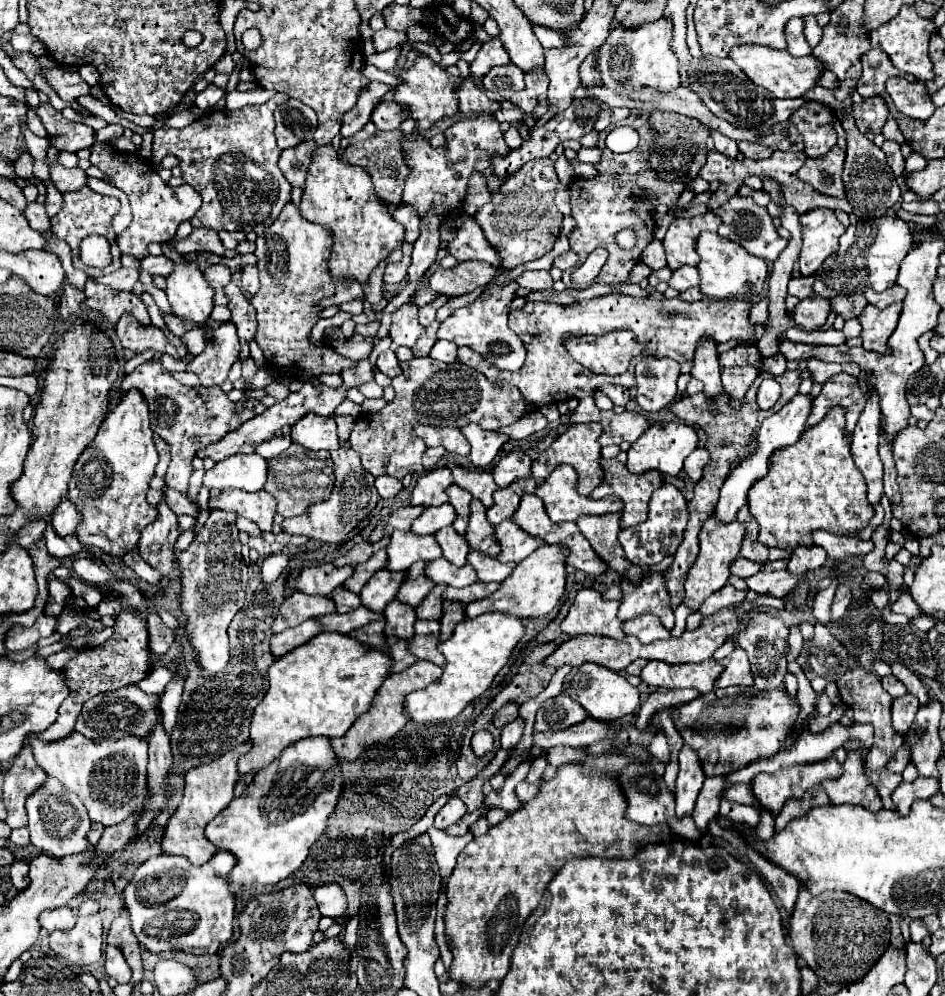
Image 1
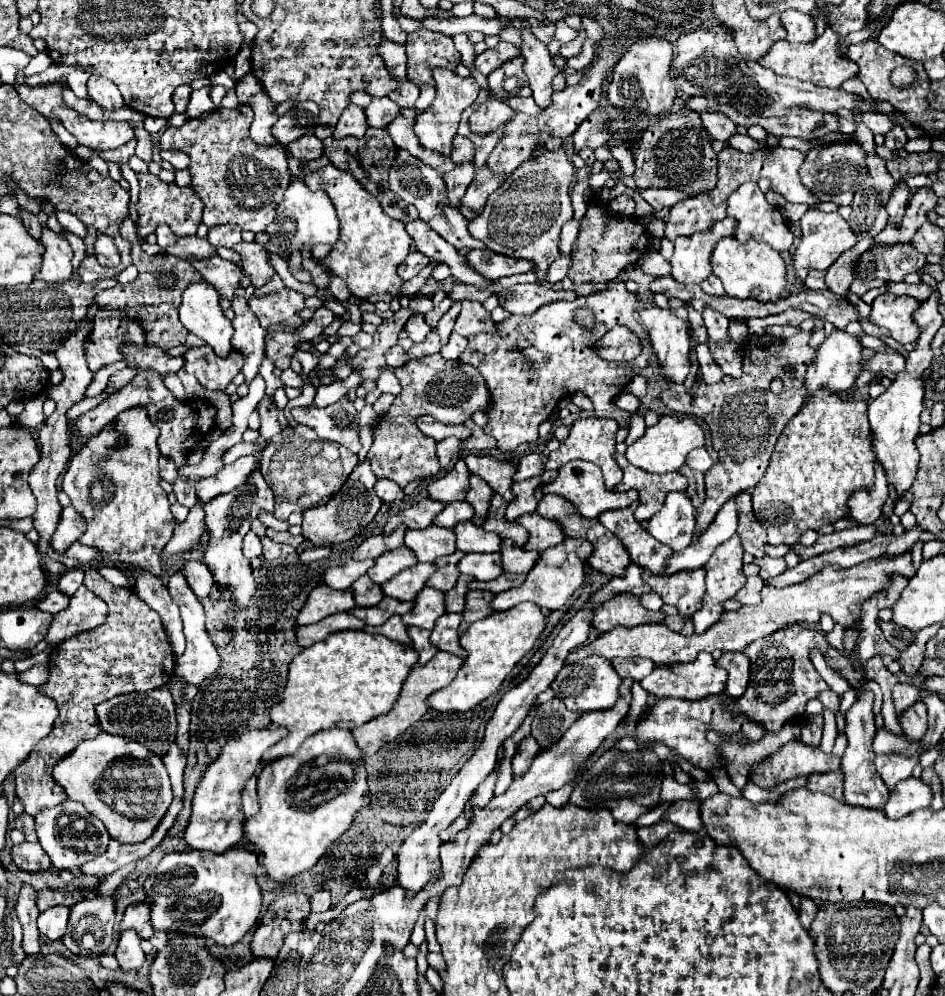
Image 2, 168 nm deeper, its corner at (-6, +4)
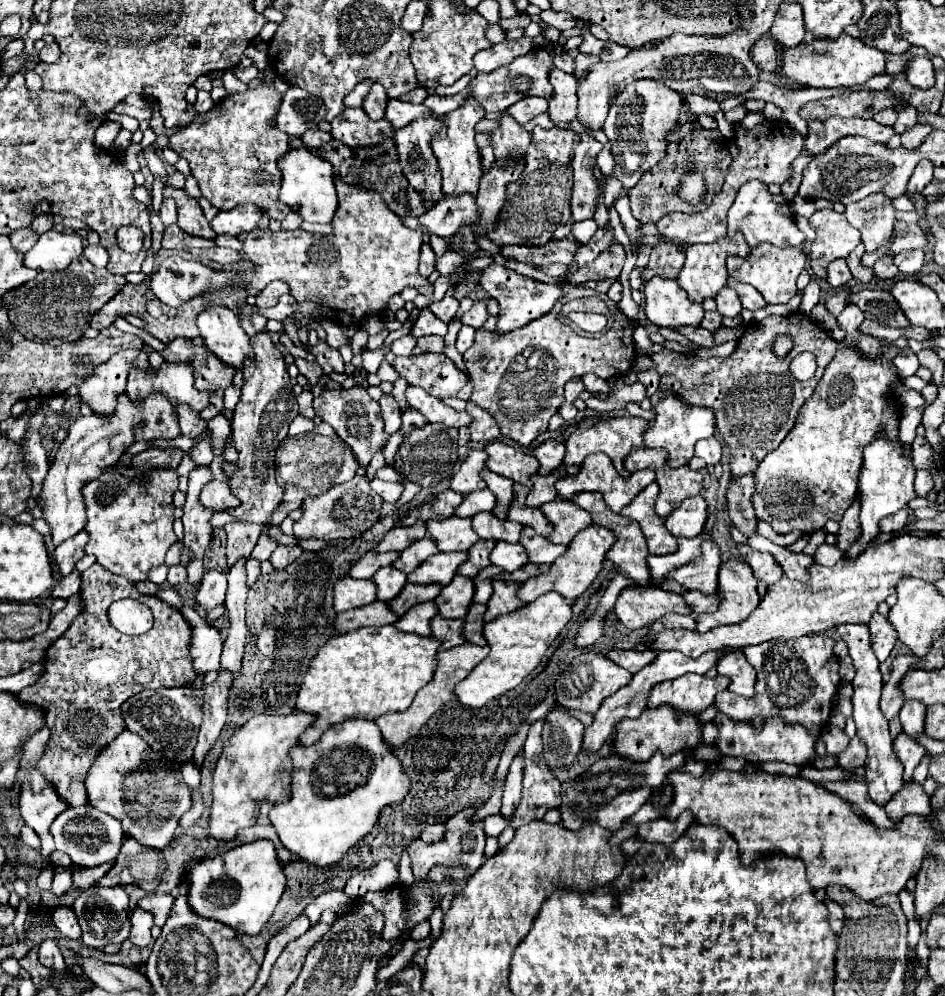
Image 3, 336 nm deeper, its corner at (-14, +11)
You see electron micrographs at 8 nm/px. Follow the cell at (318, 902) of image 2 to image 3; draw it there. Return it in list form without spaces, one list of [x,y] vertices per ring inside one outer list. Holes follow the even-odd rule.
[[[331,890],[331,892],[323,892],[319,894],[307,908],[305,908],[305,916],[309,918],[309,922],[315,926],[319,922],[319,916],[323,910],[331,908],[335,910],[337,914],[343,914],[347,912],[347,904],[351,904],[351,898],[341,892],[341,890]]]

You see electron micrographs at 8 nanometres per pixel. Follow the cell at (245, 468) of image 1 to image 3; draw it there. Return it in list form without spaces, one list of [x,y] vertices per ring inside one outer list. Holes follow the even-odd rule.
[[[211,480],[211,484],[201,490],[201,504],[205,508],[211,508],[213,512],[225,512],[228,508],[239,506],[240,501],[232,494],[227,484]]]

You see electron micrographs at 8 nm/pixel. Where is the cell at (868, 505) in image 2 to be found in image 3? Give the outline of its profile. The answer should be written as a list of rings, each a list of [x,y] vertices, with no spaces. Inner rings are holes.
[[[855,500],[851,508],[845,512],[843,520],[839,522],[839,532],[837,532],[837,548],[845,552],[853,540],[859,536],[859,502]]]

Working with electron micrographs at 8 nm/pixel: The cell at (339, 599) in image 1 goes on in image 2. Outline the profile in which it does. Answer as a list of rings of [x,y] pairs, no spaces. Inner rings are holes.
[[[367,575],[359,577],[351,585],[351,591],[353,591],[353,599],[355,599],[357,607],[371,607],[371,605],[379,603],[383,597],[383,593],[379,591],[379,585],[371,583],[371,579]]]

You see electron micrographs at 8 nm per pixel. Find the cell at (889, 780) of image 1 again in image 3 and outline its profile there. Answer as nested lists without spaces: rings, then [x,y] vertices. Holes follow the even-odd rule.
[[[901,732],[901,734],[897,736],[897,740],[895,740],[893,748],[895,748],[895,752],[897,752],[897,758],[899,758],[899,760],[901,760],[901,764],[905,766],[903,780],[905,780],[905,782],[911,782],[913,770],[919,766],[921,758],[927,754],[927,750],[925,750],[919,742],[911,740],[905,732]]]

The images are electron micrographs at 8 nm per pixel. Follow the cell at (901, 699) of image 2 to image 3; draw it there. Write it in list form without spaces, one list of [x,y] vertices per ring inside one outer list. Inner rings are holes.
[[[919,702],[903,704],[901,714],[899,714],[903,732],[911,738],[919,738],[925,732],[925,708]]]

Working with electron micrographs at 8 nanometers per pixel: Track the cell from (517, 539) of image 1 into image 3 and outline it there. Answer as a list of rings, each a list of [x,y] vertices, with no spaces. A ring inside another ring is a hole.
[[[557,498],[551,504],[543,504],[541,510],[555,526],[555,530],[549,534],[549,540],[555,544],[567,546],[577,536],[577,532],[593,524],[593,518],[589,512],[585,512],[575,502],[569,502],[563,498]]]

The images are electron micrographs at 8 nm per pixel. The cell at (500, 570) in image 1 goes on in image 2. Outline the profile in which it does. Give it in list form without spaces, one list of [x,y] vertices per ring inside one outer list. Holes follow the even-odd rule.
[[[513,543],[501,547],[499,553],[501,553],[501,569],[505,573],[525,575],[535,565],[535,561],[539,559],[537,551],[523,551],[521,547],[515,547]]]

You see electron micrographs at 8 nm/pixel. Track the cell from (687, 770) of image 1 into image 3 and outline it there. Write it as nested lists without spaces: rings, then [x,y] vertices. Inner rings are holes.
[[[683,812],[683,816],[677,822],[669,822],[665,818],[657,818],[651,822],[645,822],[637,828],[637,838],[643,842],[659,842],[659,844],[671,844],[675,842],[689,826],[693,824],[693,816],[689,812]]]

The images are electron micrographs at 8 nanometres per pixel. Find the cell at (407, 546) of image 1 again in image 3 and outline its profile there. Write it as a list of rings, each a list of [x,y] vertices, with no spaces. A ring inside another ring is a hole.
[[[451,516],[445,520],[429,520],[427,534],[437,540],[441,552],[465,552],[477,540],[477,532],[471,528],[471,518]]]

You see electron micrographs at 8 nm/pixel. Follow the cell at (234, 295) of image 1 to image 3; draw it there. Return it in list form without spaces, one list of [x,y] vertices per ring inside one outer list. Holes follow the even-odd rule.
[[[265,330],[259,332],[255,338],[251,338],[251,345],[255,352],[255,360],[247,364],[247,368],[243,368],[245,384],[231,422],[231,438],[239,452],[239,458],[237,472],[229,480],[231,492],[241,500],[241,506],[227,512],[245,522],[263,524],[271,516],[275,504],[279,504],[279,500],[283,498],[283,486],[279,486],[275,480],[275,450],[287,438],[289,424],[299,414],[299,408],[289,384],[283,354],[275,348],[269,334]]]

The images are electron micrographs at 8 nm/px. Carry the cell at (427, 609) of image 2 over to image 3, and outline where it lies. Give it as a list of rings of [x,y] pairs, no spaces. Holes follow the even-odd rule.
[[[455,576],[451,584],[441,588],[441,594],[435,598],[439,614],[445,618],[465,618],[469,606],[473,604],[475,582],[467,576]]]

